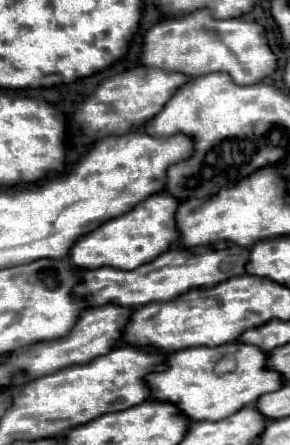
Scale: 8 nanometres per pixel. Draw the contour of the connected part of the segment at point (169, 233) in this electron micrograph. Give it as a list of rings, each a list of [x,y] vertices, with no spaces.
[[[153,194],[137,208],[127,212],[125,216],[117,216],[113,220],[107,220],[101,224],[101,228],[95,228],[93,232],[85,234],[77,244],[71,248],[71,262],[81,270],[93,270],[93,268],[119,268],[119,270],[135,270],[141,264],[147,264],[155,260],[159,254],[167,252],[171,246],[177,244],[179,232],[175,226],[175,212],[179,208],[179,200],[171,194]]]

